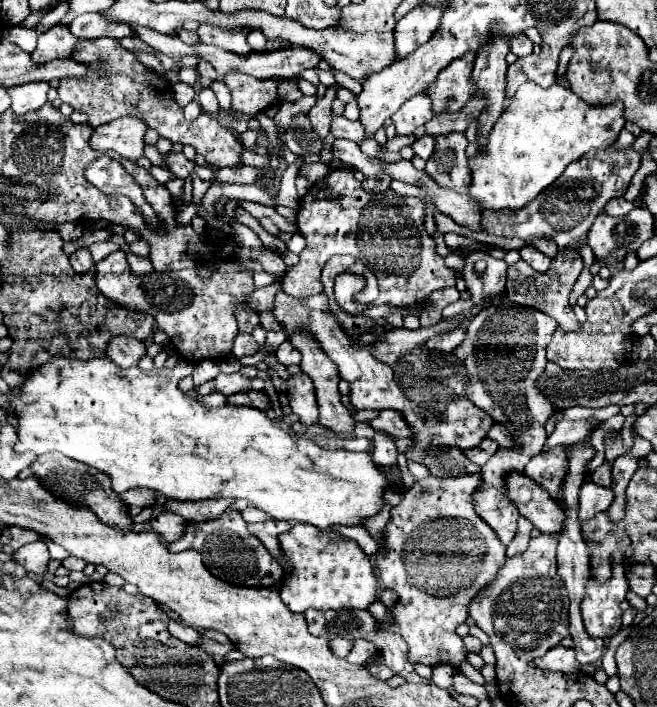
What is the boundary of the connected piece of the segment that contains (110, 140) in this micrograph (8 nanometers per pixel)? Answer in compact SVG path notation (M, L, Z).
M120 117L96 127L90 137L90 147L98 153L114 151L124 159L140 159L144 155L144 133L146 127L140 119Z

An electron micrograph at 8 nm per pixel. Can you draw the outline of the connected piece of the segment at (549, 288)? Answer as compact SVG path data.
M560 251L560 255L552 259L552 265L546 273L534 271L528 263L516 263L516 265L508 267L508 273L506 273L508 299L516 305L532 307L532 309L538 309L538 311L554 317L558 323L558 329L562 329L562 331L580 331L580 323L578 323L572 307L568 305L568 295L572 291L574 281L578 279L582 267L584 267L582 257L576 251Z

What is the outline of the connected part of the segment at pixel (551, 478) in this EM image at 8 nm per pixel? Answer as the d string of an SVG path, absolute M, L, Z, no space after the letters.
M564 445L550 447L548 451L534 455L524 469L524 475L528 475L540 487L544 487L556 501L558 501L558 491L564 483L564 470L568 466L565 451Z

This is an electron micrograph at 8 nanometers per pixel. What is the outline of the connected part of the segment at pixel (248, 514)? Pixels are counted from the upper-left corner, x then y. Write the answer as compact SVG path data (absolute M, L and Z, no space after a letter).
M247 508L241 512L243 519L247 523L257 523L269 520L270 517L263 511L257 508Z

